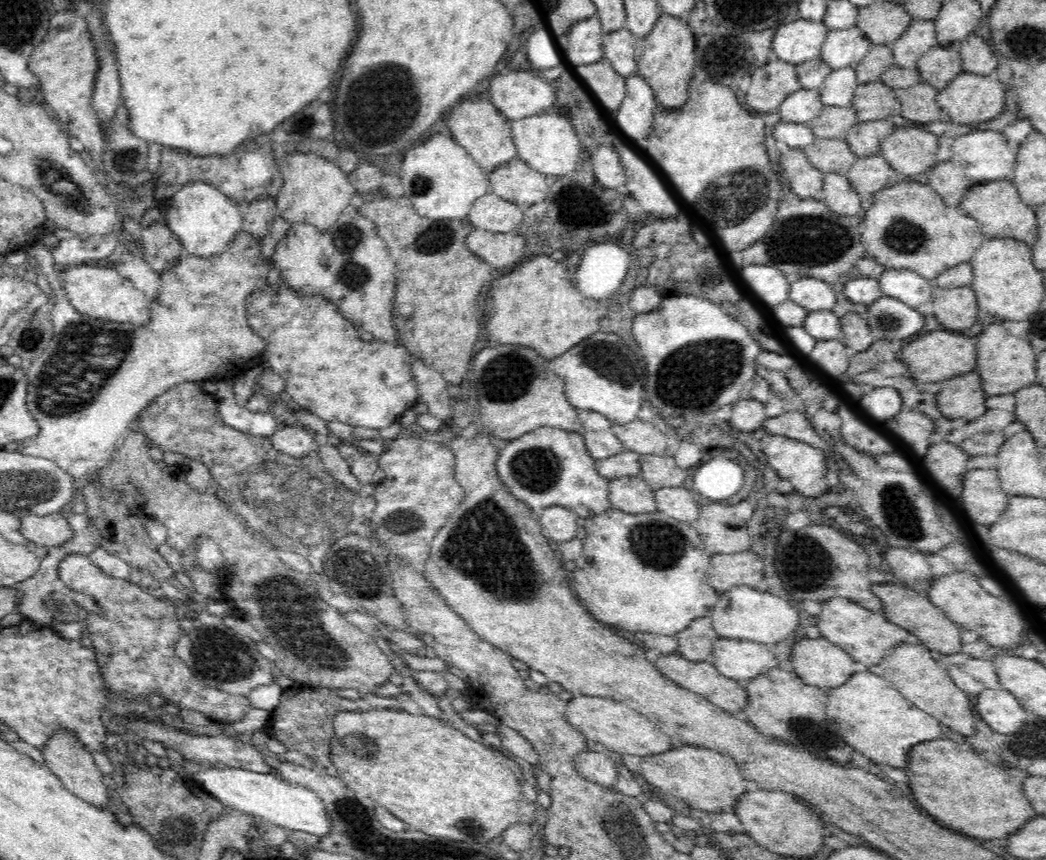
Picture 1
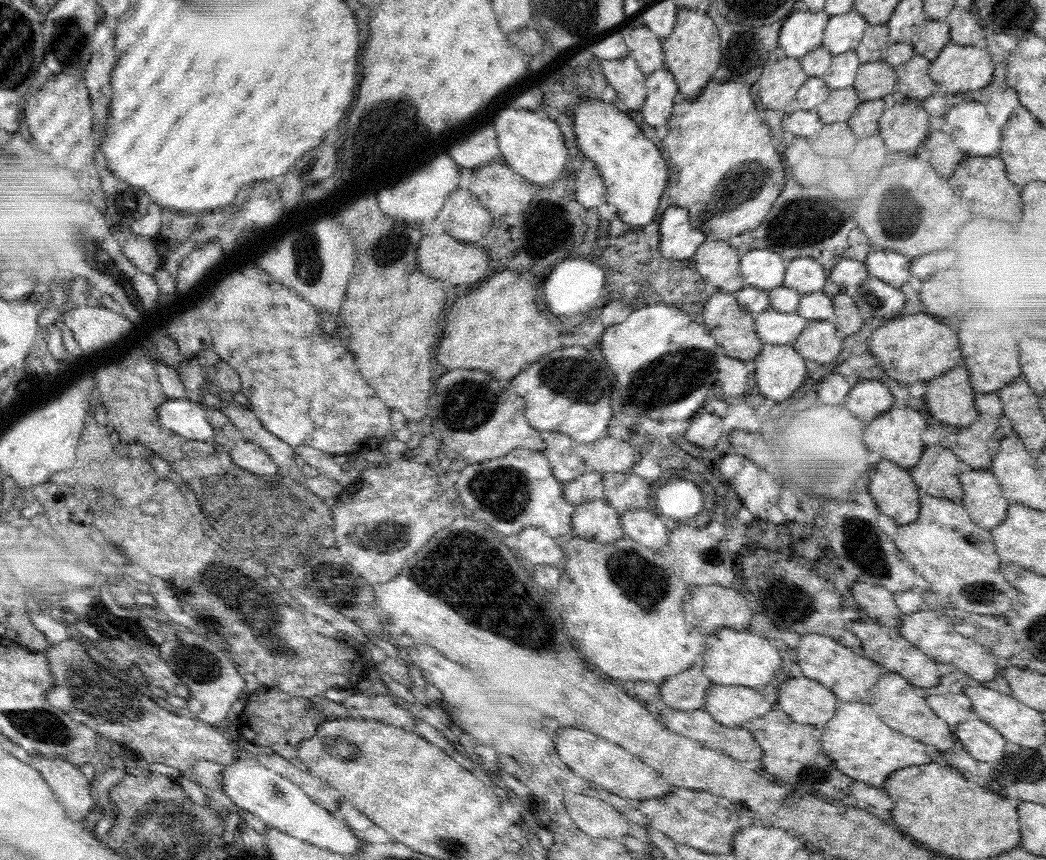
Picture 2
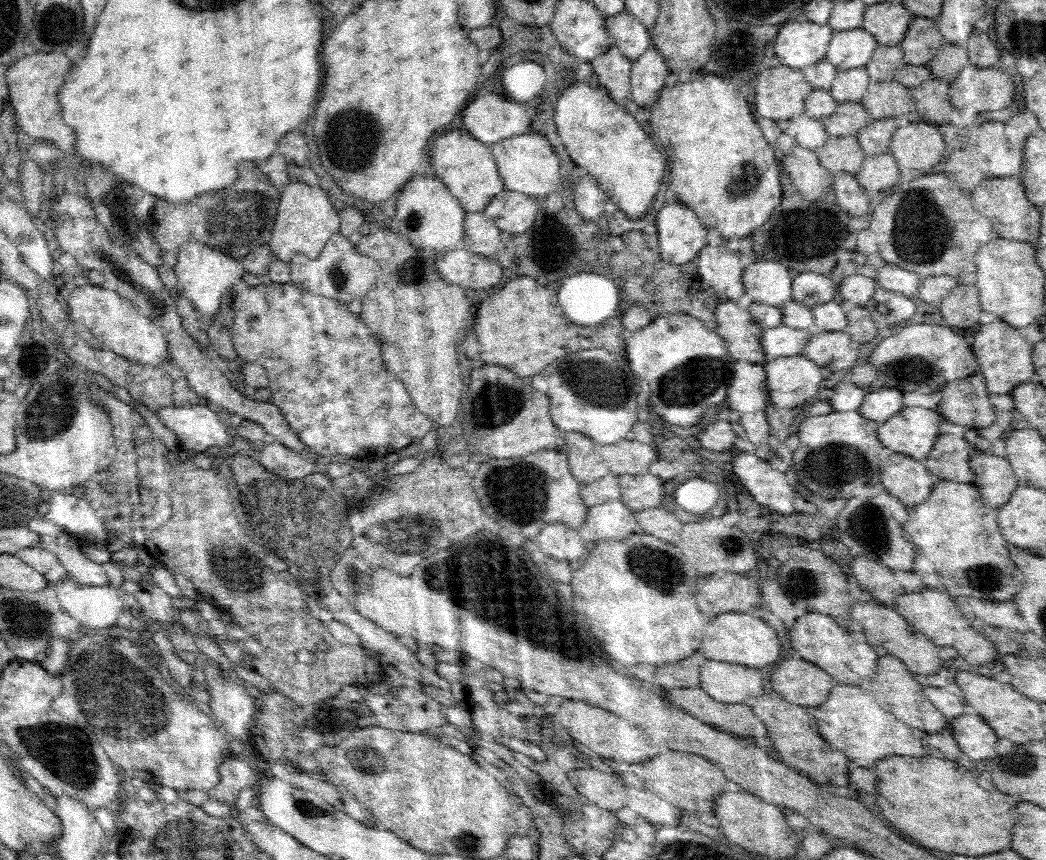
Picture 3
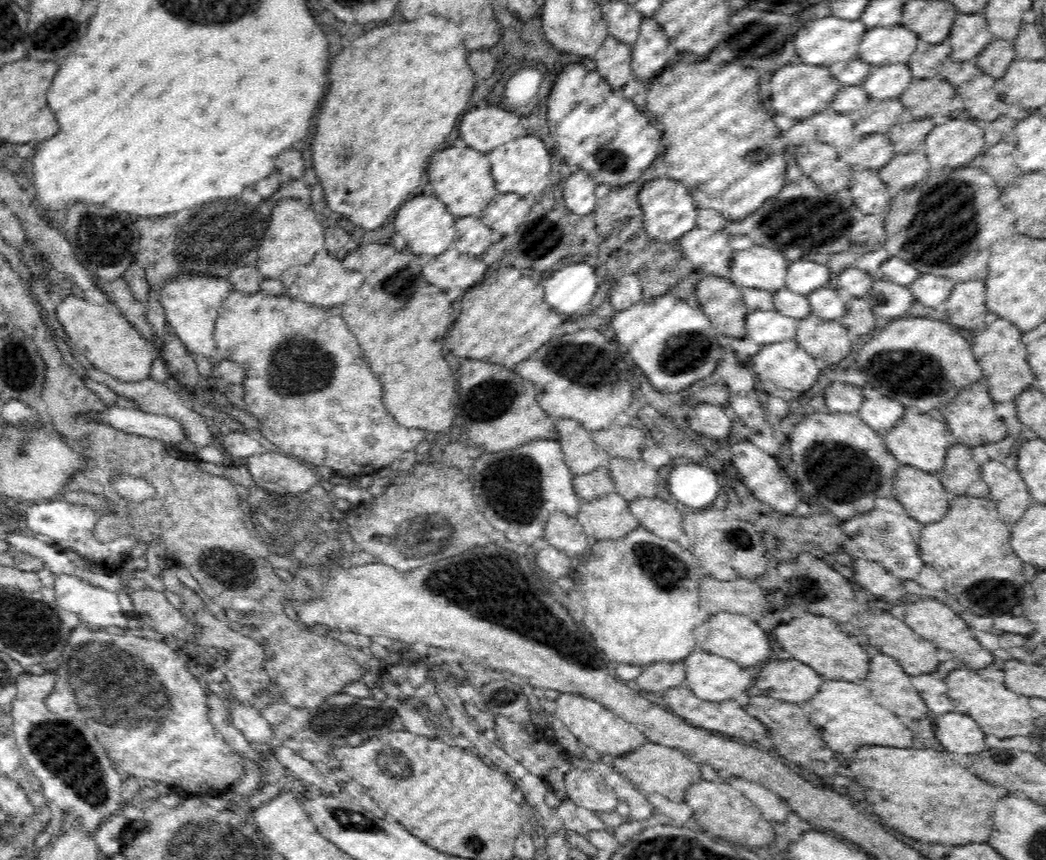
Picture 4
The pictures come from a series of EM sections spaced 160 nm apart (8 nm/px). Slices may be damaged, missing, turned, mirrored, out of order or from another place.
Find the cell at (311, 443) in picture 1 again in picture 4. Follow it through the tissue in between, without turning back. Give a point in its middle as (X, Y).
(282, 476)

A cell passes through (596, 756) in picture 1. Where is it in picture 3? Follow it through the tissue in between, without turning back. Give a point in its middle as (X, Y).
(602, 789)

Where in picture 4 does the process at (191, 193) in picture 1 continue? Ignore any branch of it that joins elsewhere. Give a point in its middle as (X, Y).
(192, 301)

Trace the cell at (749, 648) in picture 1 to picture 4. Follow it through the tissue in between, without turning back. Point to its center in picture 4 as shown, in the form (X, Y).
(715, 679)

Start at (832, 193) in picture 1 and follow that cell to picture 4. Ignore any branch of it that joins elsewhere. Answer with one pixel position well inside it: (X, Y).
(869, 194)

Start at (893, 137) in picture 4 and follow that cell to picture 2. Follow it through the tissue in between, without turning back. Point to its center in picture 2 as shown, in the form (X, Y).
(865, 121)

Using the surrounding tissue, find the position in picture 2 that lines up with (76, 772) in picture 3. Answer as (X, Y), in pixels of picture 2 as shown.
(59, 756)

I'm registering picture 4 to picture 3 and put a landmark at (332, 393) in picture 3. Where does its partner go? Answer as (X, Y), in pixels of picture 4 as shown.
(319, 393)

